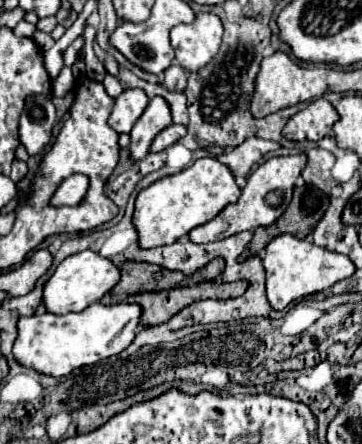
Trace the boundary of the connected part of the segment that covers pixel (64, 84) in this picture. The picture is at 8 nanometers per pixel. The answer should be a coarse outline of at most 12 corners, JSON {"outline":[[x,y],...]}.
{"outline":[[71,68],[52,80],[53,95],[64,97],[75,86]]}

